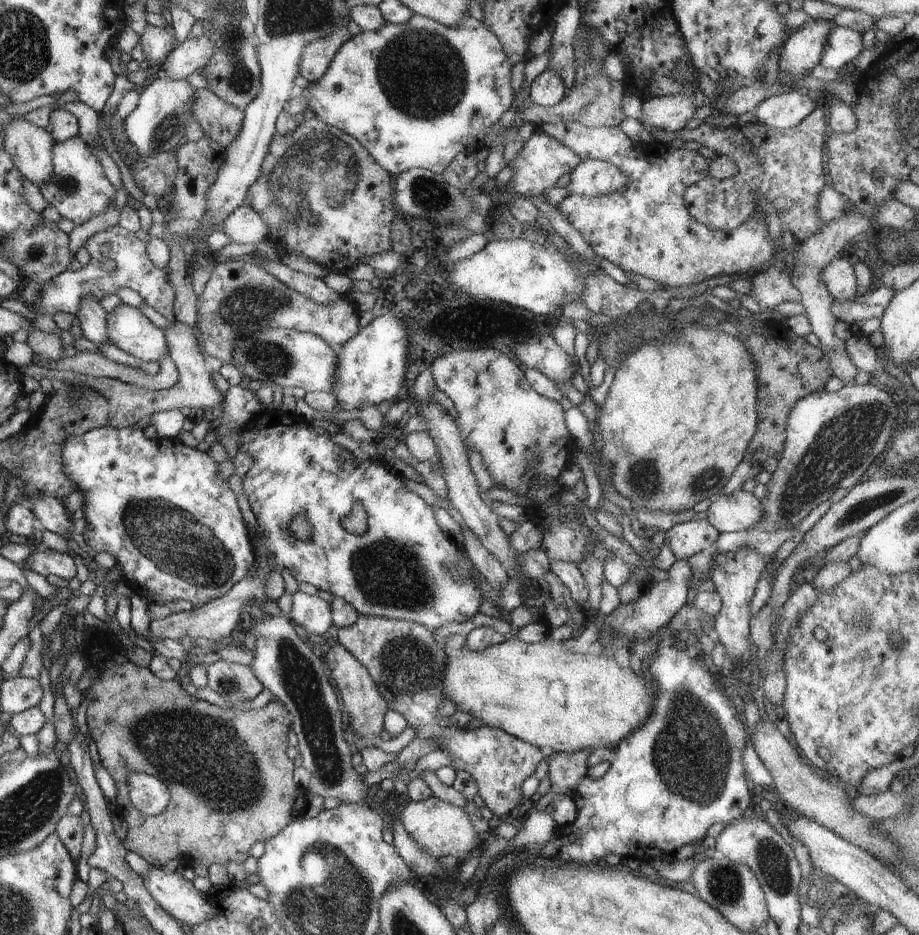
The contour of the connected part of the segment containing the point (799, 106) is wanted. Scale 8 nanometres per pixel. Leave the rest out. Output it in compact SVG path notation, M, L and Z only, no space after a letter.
M795 88L766 98L755 109L757 122L774 129L797 126L817 108L817 96L798 94Z

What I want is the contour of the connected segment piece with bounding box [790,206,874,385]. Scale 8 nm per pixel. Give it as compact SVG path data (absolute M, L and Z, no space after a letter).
M854 206L848 208L848 212L844 212L844 216L830 220L828 224L822 226L820 232L812 234L808 240L803 240L798 248L798 260L793 263L790 270L792 274L792 285L800 292L802 306L804 306L808 321L810 322L812 333L820 340L819 348L824 352L832 370L832 376L836 376L838 380L844 382L845 385L852 385L852 380L856 378L859 369L852 364L848 352L846 352L846 342L839 339L834 332L834 326L838 319L831 311L834 298L830 296L828 286L822 280L822 272L824 268L834 260L840 257L840 252L850 240L856 239L862 233L867 232L874 227L873 223L861 216L860 212Z

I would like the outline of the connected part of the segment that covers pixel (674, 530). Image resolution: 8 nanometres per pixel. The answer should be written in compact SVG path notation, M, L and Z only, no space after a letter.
M690 520L676 524L664 532L666 544L676 559L688 559L694 554L711 551L719 533L708 520Z

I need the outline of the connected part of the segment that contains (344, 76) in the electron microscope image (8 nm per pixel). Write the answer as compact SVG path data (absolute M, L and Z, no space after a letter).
M414 14L404 24L386 23L382 28L378 28L376 32L358 32L358 35L351 37L345 44L342 44L330 66L328 66L328 71L320 80L310 83L308 89L297 90L296 93L303 92L304 96L306 96L306 102L309 100L308 114L315 114L325 124L338 128L358 140L358 143L376 160L376 163L380 164L394 178L412 168L422 168L435 174L442 174L450 166L452 160L456 158L456 154L467 151L474 152L480 149L484 145L483 141L491 126L498 122L501 116L513 106L517 96L511 86L512 69L512 62L506 57L504 46L498 40L498 36L492 34L476 18L464 16L464 20L460 20L456 26L444 26L444 24L440 24L440 22L432 20L432 18Z

